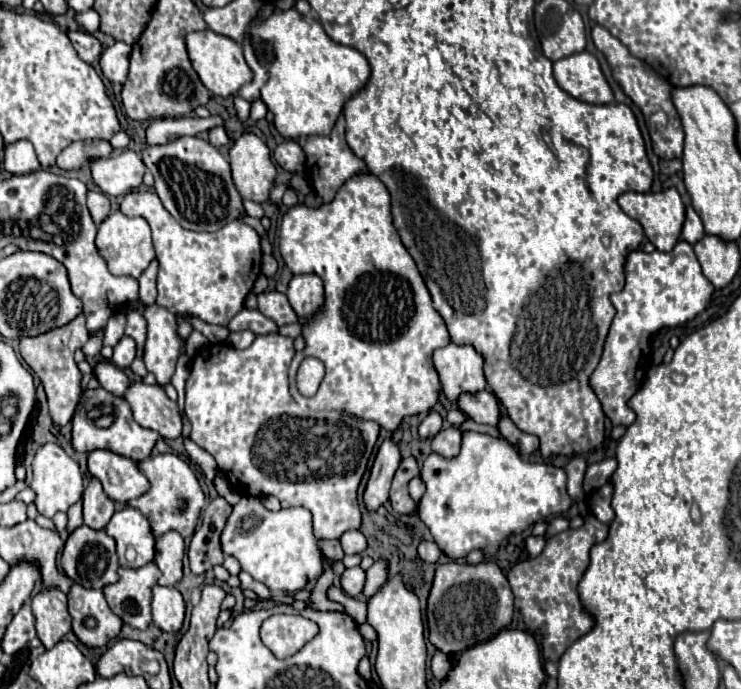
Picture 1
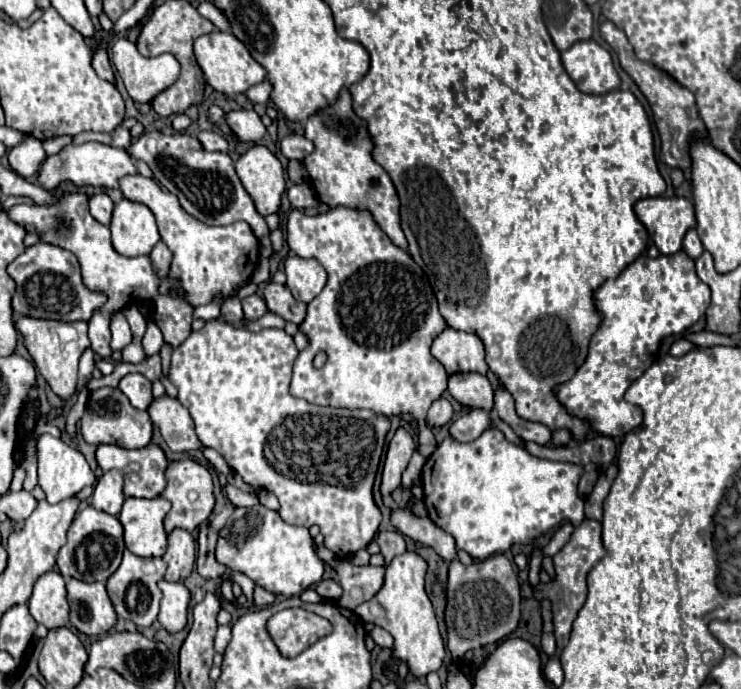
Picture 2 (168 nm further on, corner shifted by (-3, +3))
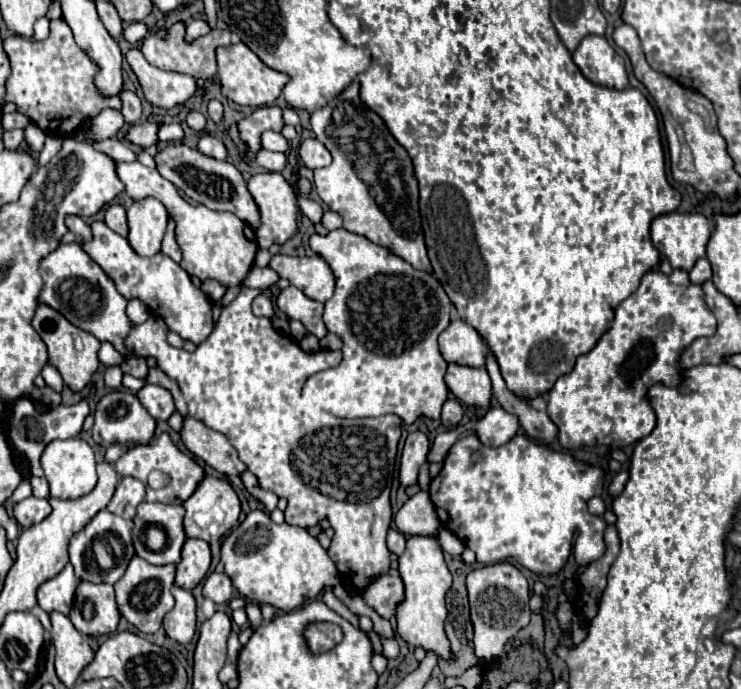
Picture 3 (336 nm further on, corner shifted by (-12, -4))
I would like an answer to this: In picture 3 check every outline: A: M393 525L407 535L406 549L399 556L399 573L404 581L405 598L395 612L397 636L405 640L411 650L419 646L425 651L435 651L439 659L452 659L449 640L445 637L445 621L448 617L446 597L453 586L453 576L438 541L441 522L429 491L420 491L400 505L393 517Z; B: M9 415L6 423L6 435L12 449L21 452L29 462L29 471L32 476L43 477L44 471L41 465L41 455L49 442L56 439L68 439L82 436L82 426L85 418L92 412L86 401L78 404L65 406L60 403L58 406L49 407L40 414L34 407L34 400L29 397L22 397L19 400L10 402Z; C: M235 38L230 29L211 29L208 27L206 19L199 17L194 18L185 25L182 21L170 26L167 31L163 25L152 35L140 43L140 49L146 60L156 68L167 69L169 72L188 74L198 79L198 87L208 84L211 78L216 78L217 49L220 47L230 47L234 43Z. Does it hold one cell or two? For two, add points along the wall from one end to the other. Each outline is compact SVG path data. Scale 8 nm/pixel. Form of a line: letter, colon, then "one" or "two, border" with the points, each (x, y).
A: two, border (407, 537), (417, 534), (433, 535), (436, 537)
B: one
C: two, border (187, 26), (184, 32), (184, 39), (187, 42), (191, 42), (205, 34), (210, 28)

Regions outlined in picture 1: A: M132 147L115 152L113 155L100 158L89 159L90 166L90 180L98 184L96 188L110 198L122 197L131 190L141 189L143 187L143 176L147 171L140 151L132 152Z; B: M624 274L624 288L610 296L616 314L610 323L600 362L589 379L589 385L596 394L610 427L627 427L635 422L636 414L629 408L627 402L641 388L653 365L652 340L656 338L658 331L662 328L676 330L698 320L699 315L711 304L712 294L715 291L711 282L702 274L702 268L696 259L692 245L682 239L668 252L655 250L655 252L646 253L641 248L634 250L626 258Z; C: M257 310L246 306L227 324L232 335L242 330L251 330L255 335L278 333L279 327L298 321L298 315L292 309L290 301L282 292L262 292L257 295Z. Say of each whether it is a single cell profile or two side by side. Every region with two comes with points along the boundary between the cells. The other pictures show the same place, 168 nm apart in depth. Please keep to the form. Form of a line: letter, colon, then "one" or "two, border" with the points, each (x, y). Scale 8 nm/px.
A: one
B: one
C: two, border (257, 310), (269, 317), (278, 327)

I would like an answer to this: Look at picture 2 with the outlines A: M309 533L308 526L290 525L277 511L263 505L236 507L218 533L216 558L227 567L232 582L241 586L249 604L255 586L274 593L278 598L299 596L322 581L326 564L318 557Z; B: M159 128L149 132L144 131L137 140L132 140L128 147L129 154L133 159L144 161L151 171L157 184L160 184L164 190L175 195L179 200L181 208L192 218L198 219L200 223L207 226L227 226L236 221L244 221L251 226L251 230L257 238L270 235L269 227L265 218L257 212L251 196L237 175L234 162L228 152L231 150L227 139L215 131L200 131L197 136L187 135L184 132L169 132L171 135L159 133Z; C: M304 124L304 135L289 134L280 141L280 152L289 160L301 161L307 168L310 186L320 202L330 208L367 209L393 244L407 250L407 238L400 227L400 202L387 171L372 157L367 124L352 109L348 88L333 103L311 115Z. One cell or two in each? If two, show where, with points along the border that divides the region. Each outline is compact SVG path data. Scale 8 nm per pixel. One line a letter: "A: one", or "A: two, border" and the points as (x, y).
A: two, border (228, 570), (244, 572), (256, 585)
B: two, border (196, 136), (198, 141), (207, 150), (227, 152)
C: two, border (304, 135), (313, 145), (313, 148), (301, 161)

